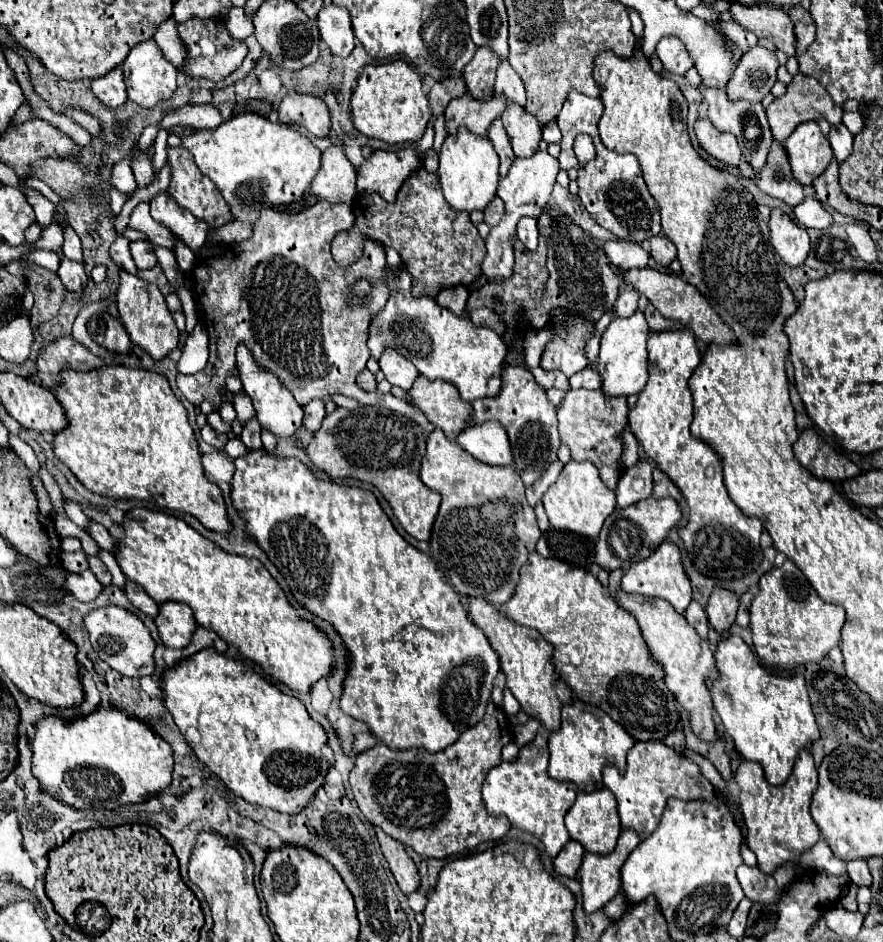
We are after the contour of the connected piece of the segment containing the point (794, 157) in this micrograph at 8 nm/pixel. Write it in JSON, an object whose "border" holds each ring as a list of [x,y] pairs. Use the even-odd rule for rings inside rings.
{"border":[[[816,122],[800,124],[784,142],[792,176],[802,186],[810,186],[832,160],[830,142],[822,136]]]}

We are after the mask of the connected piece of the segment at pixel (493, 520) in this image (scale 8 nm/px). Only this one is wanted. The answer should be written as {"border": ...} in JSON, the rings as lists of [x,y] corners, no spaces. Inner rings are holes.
{"border":[[[434,430],[428,436],[428,448],[420,466],[420,480],[442,496],[442,504],[432,528],[430,550],[432,560],[444,570],[452,588],[468,598],[484,598],[492,606],[502,606],[518,584],[518,572],[528,562],[530,552],[536,550],[540,530],[536,514],[528,506],[524,496],[524,484],[512,466],[488,466],[476,462],[468,452],[460,450],[456,442],[448,440],[442,430]]]}

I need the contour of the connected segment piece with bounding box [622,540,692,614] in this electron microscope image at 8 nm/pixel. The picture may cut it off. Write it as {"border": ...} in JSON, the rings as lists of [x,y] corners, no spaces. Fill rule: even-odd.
{"border":[[[664,540],[656,548],[656,552],[652,552],[648,558],[640,560],[638,564],[630,566],[622,576],[622,590],[628,592],[628,594],[640,594],[640,596],[648,596],[648,598],[662,598],[662,600],[670,602],[678,614],[684,614],[684,610],[688,608],[688,604],[692,600],[692,588],[690,588],[688,576],[684,574],[678,546],[672,544],[670,540]]]}

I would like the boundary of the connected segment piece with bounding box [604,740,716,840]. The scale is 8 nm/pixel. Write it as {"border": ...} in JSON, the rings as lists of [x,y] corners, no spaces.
{"border":[[[660,740],[638,742],[628,752],[626,774],[620,776],[616,768],[604,770],[604,786],[616,796],[618,814],[624,830],[636,830],[640,840],[652,834],[660,822],[660,812],[664,810],[668,798],[680,798],[684,802],[690,800],[714,800],[714,786],[702,776],[700,768],[692,764],[688,758],[682,758],[676,750],[668,748]]]}

